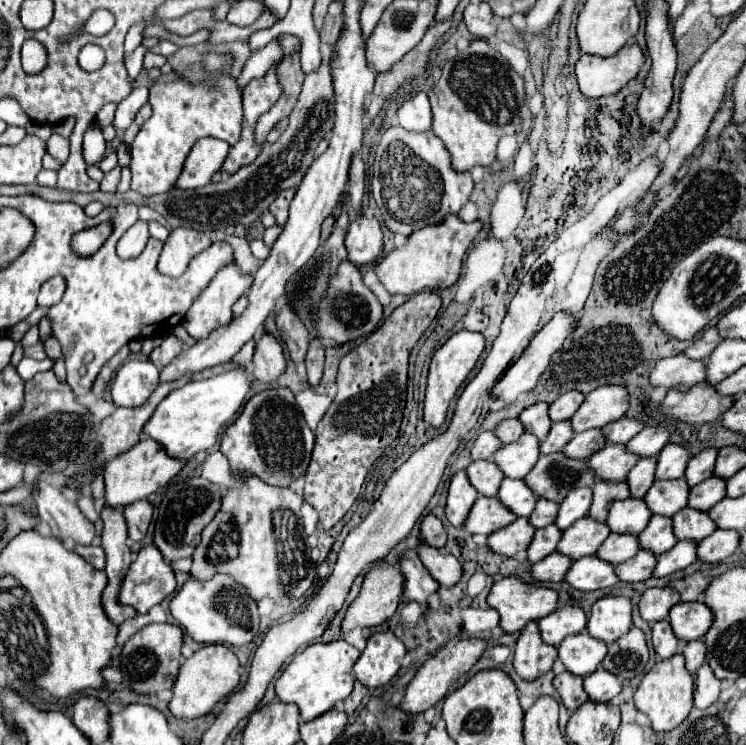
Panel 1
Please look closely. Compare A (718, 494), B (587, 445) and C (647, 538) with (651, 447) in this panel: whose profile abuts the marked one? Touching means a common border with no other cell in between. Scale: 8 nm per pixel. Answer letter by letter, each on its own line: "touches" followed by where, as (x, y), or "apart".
A: apart
B: apart
C: apart

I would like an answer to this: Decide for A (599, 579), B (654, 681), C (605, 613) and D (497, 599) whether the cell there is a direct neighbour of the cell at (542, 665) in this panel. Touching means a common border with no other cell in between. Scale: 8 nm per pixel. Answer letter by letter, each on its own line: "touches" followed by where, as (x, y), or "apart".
A: apart
B: apart
C: apart
D: touches (526, 624)

